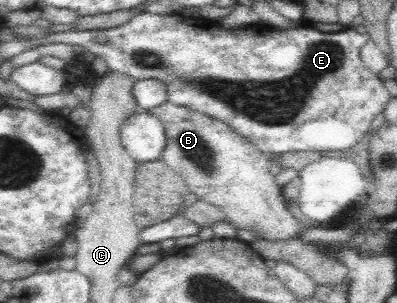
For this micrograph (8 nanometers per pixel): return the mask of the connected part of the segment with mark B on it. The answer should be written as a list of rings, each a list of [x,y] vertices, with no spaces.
[[[168,101],[148,112],[158,117],[165,129],[166,145],[159,159],[186,182],[188,189],[197,195],[198,199],[207,201],[222,211],[226,220],[233,226],[247,229],[257,238],[272,239],[272,241],[294,239],[308,229],[306,224],[296,220],[288,210],[288,203],[282,196],[283,188],[276,185],[277,177],[270,174],[270,159],[266,157],[268,154],[256,148],[250,140],[244,139],[222,121],[216,121],[208,115],[196,113],[188,107],[174,105]]]

